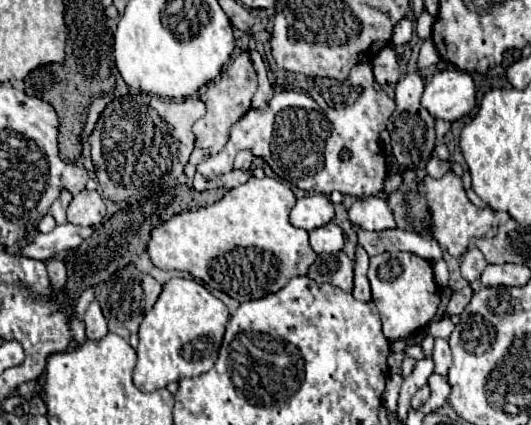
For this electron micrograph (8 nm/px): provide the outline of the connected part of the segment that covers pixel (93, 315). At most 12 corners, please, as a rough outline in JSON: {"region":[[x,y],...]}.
{"region":[[97,301],[85,313],[87,339],[99,341],[107,331],[107,321]]}

